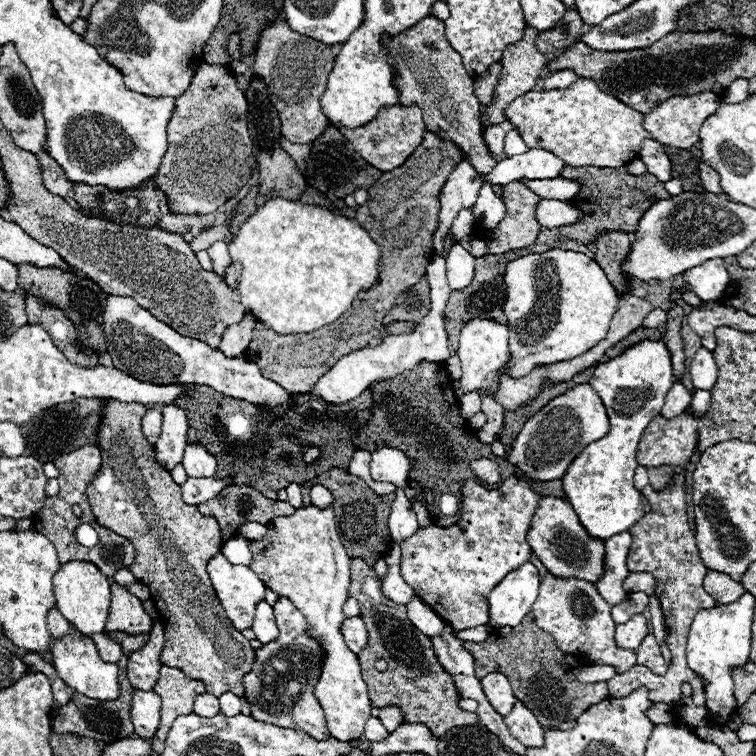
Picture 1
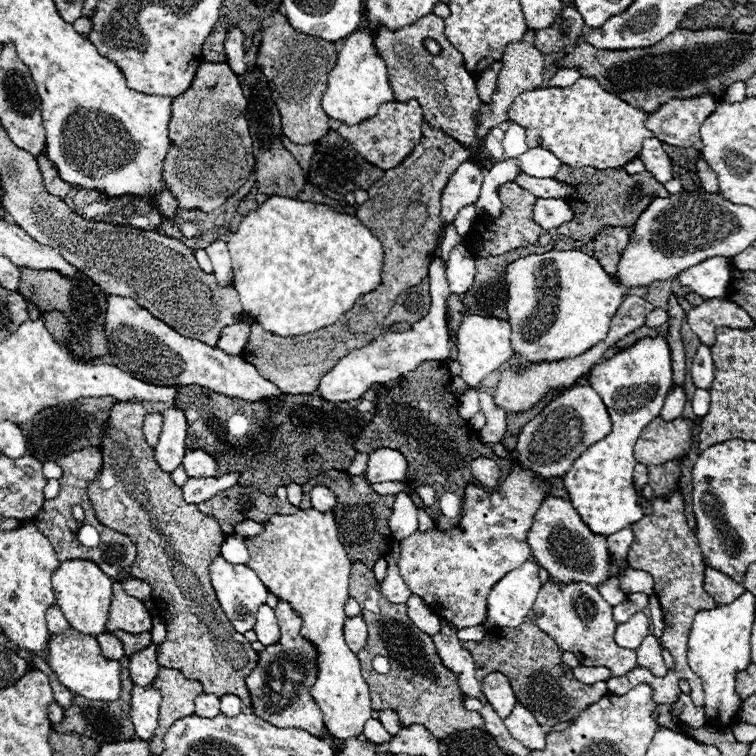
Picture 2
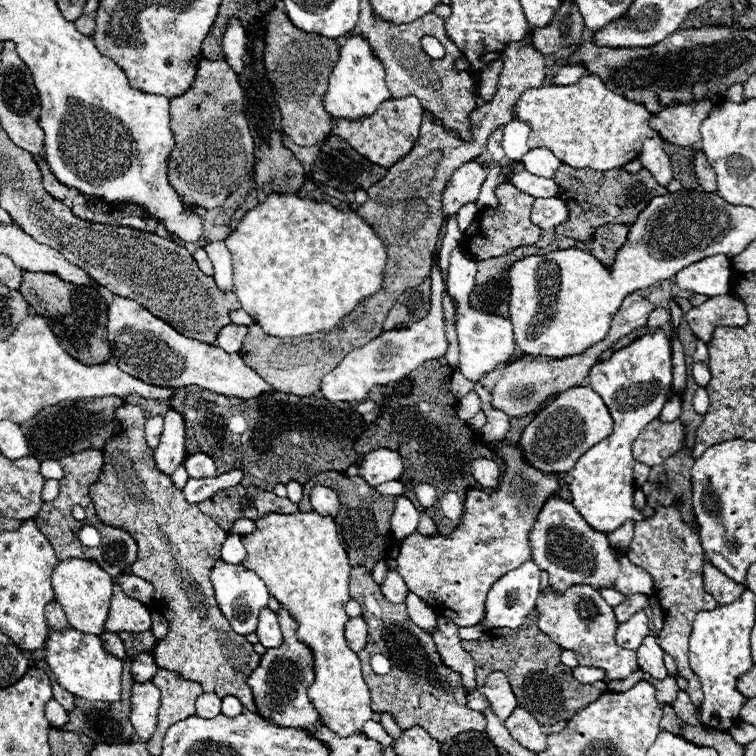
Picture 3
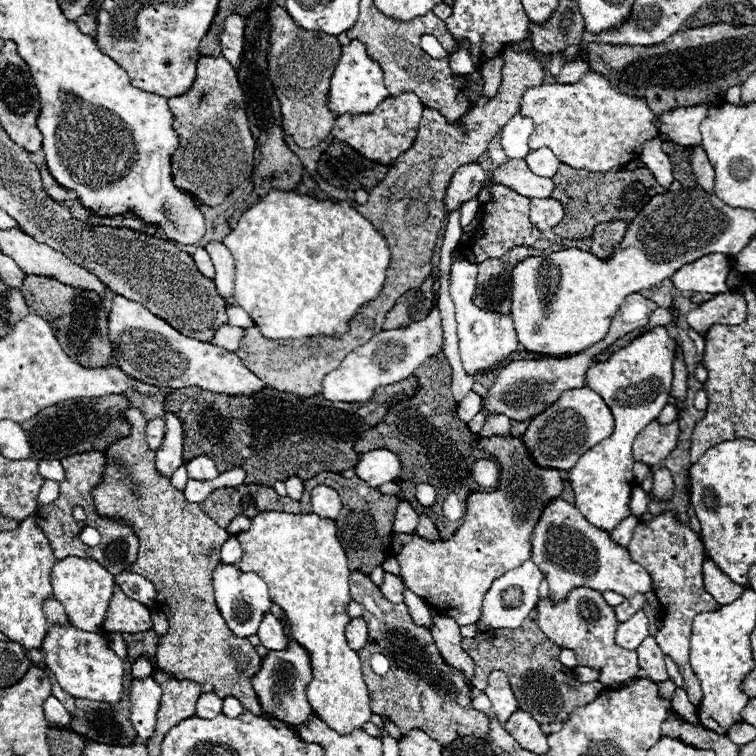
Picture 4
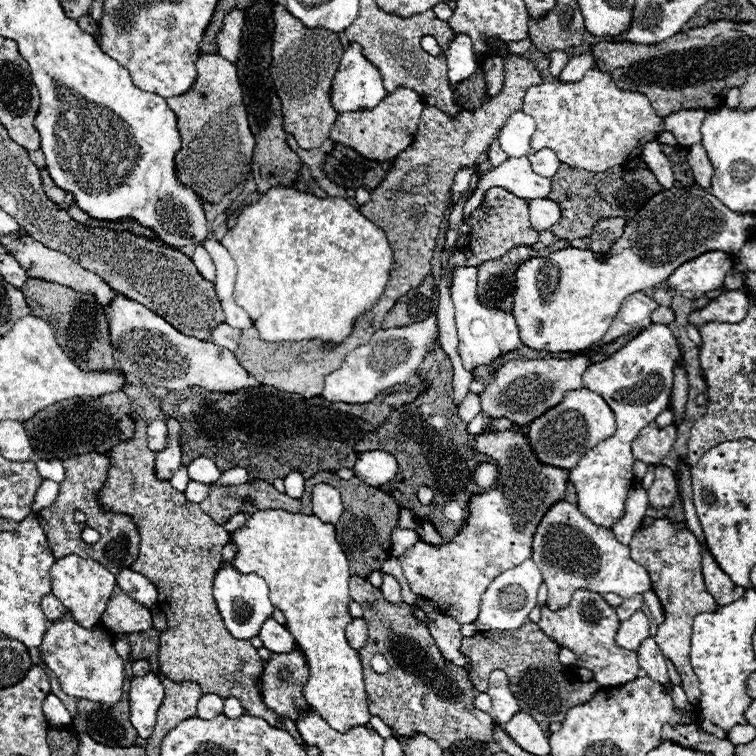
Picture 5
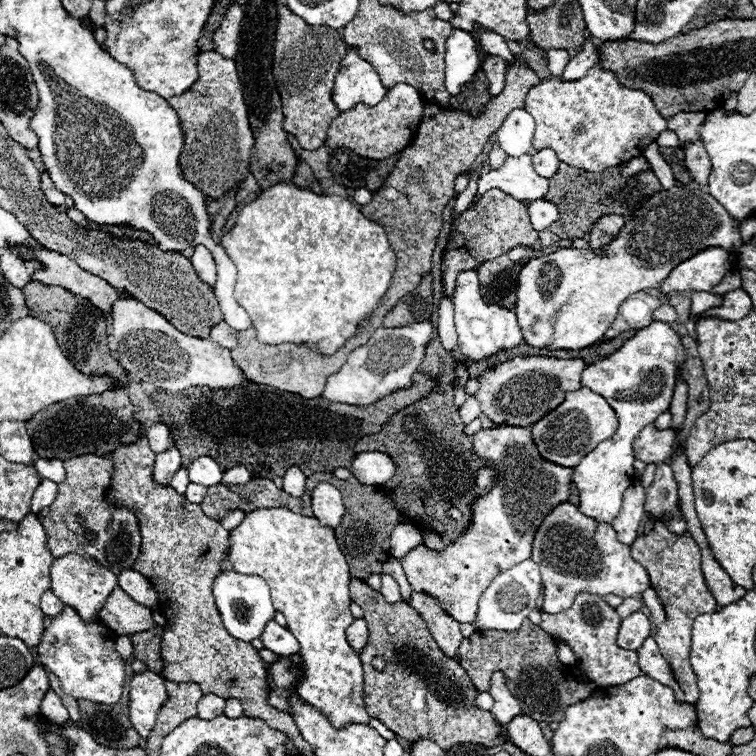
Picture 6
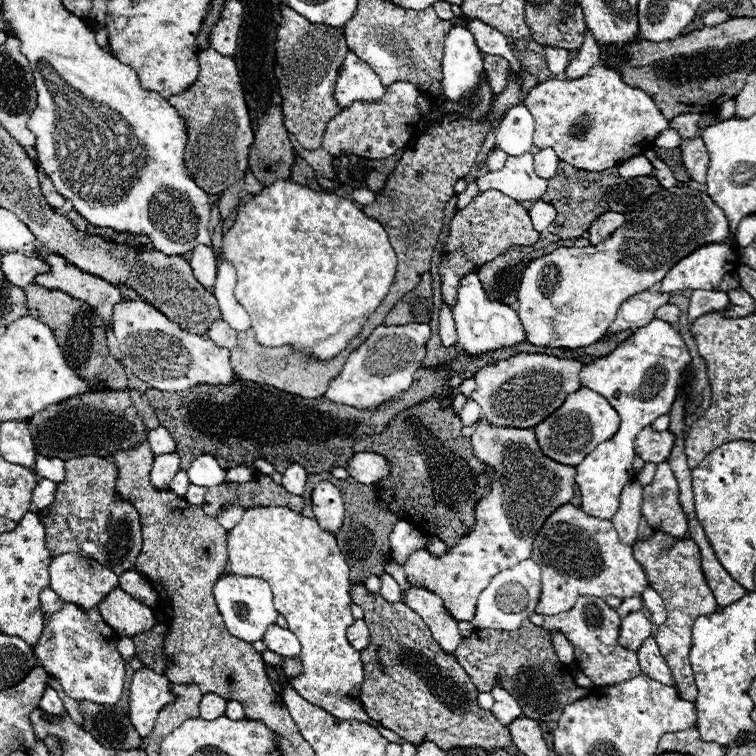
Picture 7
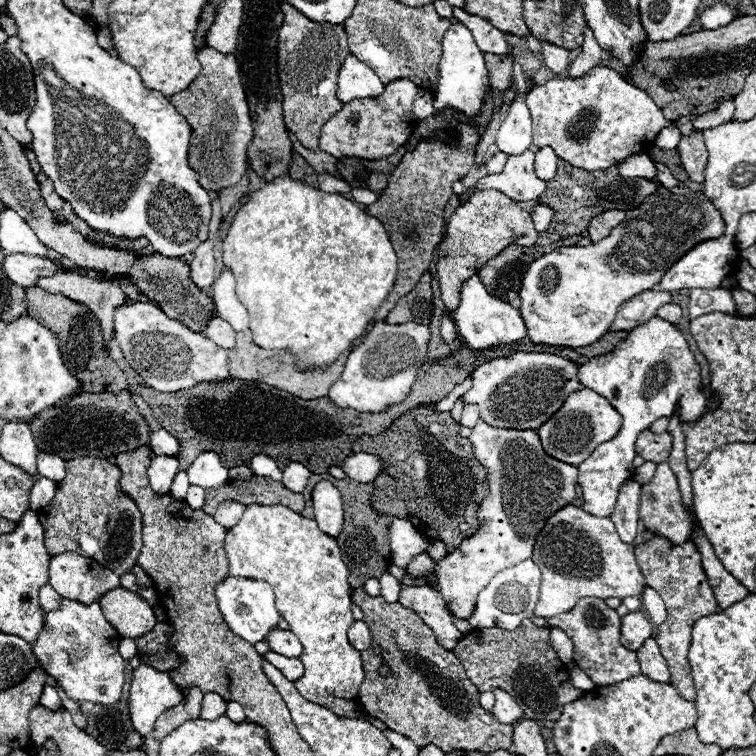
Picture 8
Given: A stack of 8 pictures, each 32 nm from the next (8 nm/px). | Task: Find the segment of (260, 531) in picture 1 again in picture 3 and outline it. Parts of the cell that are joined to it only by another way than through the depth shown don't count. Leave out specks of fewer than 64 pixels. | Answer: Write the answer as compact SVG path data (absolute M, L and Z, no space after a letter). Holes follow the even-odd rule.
M238 518L232 528L230 528L230 534L250 534L250 530L254 530L254 522L248 520L248 518Z

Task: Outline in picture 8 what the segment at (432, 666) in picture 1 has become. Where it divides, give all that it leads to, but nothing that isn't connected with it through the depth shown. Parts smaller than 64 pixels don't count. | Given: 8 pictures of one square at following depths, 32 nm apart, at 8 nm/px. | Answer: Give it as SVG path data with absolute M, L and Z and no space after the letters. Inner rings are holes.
M364 588L352 590L352 602L362 608L364 612L364 622L370 626L372 632L372 648L362 652L362 662L364 662L364 672L366 678L360 686L358 692L358 702L364 706L364 710L372 716L382 720L390 730L408 736L414 744L420 748L426 744L438 746L442 752L452 752L452 750L476 750L476 752L494 752L500 748L510 750L512 748L512 726L502 726L492 712L484 712L484 708L478 702L478 690L470 682L470 678L464 672L462 662L456 658L454 650L446 650L436 638L430 626L422 622L422 618L412 612L406 606L392 606L384 602L382 596L370 598L366 596ZM388 662L392 674L388 678L378 676L378 664Z

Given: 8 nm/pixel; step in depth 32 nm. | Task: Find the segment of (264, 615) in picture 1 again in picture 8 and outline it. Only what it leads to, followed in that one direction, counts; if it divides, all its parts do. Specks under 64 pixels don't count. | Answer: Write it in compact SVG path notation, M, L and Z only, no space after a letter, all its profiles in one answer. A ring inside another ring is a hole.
M276 628L268 634L266 642L270 644L272 652L276 652L276 654L282 654L288 658L300 658L300 654L302 654L302 644L290 630Z

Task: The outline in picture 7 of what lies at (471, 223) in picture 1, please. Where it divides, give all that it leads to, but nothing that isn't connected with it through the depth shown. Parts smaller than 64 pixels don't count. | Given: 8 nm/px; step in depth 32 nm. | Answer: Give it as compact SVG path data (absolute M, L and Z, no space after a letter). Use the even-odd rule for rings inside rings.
M526 152L522 156L510 156L500 172L484 174L476 180L478 190L502 190L510 198L524 202L524 200L538 200L542 192L546 192L548 182L538 178L534 172L534 154Z

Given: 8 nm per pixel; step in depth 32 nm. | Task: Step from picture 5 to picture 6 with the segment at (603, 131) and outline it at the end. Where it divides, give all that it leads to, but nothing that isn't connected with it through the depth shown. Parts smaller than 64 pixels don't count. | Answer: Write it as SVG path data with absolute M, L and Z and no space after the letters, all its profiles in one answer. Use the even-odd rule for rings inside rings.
M600 66L580 80L540 82L526 94L524 106L536 120L532 146L552 148L562 162L588 172L602 172L640 156L666 130L666 118L658 114L648 94L622 86L614 72Z

